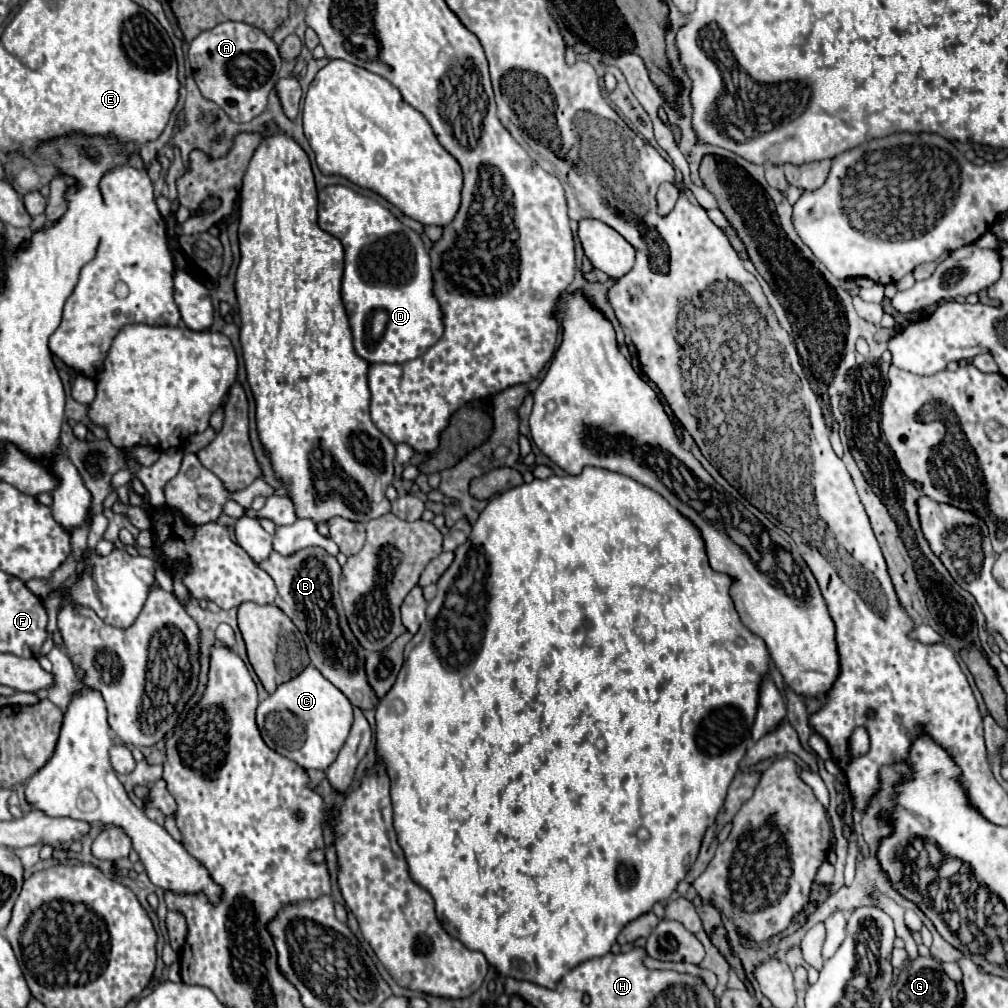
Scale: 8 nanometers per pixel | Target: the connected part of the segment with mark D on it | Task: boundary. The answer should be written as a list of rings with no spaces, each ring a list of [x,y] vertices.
[[[328,186],[328,188],[324,188],[318,194],[318,200],[320,200],[320,204],[318,204],[318,226],[324,232],[328,232],[334,238],[338,238],[342,242],[342,246],[344,246],[346,266],[344,266],[344,278],[342,278],[342,300],[344,300],[344,306],[346,306],[348,318],[350,318],[350,328],[352,328],[352,334],[354,334],[354,348],[356,348],[356,352],[366,362],[388,362],[388,364],[392,364],[392,362],[408,362],[408,360],[414,360],[414,358],[422,356],[430,346],[434,346],[440,340],[440,334],[444,332],[444,322],[440,318],[440,304],[436,302],[436,298],[432,298],[432,272],[430,272],[430,262],[428,262],[428,250],[426,250],[422,238],[412,228],[404,226],[390,210],[380,206],[376,200],[354,192],[352,188]]]

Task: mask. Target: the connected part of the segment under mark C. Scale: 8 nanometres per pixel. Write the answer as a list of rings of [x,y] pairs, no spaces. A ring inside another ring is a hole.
[[[310,664],[302,674],[280,684],[274,694],[260,702],[256,720],[264,742],[272,750],[306,770],[326,770],[336,760],[338,750],[348,738],[352,726],[352,704]]]

